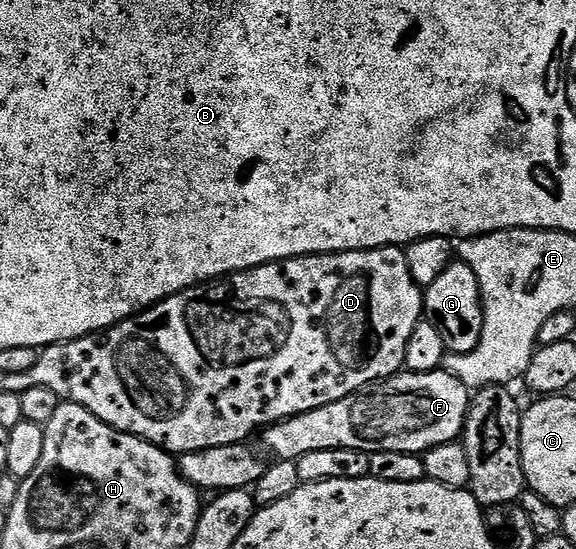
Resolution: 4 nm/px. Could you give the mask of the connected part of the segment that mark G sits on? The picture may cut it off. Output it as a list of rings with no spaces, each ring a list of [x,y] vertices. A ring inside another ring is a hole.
[[[453,262],[437,277],[437,282],[426,285],[423,294],[425,319],[437,326],[441,342],[445,342],[448,353],[465,354],[471,352],[477,342],[481,342],[483,329],[483,296],[479,292],[477,274],[468,264]]]

